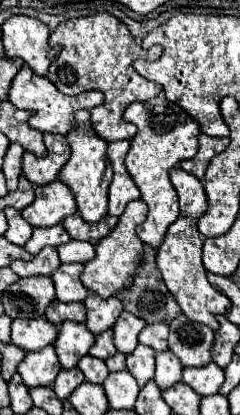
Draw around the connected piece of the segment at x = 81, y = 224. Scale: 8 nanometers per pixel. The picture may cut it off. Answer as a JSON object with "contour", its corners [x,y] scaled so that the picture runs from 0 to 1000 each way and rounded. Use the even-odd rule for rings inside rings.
{"contour":[[[321,513],[263,528],[263,547],[296,566],[296,576],[363,581],[379,590],[404,590],[438,566],[471,557],[479,542],[488,542],[488,523],[454,523],[454,518],[404,537],[354,537]]]}

